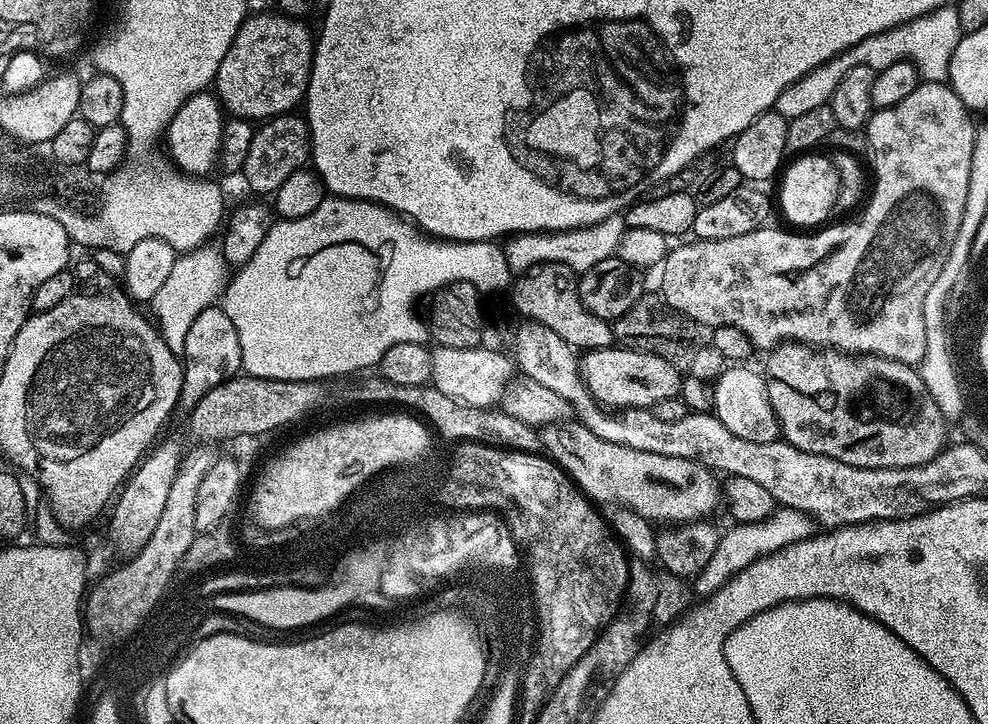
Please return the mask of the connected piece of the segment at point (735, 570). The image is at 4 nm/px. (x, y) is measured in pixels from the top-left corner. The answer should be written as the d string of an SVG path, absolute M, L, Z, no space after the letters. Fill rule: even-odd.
M783 506L777 507L776 511L771 512L764 520L749 524L733 523L731 527L729 532L725 531L721 535L710 562L706 562L706 566L702 566L702 570L694 578L697 597L703 598L716 592L731 576L738 574L746 566L750 566L750 562L754 562L766 554L774 554L794 542L802 542L806 538L816 535L818 531L816 520L807 512Z

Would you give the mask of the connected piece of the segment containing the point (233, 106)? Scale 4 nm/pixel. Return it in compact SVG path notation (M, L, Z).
M279 10L260 12L249 15L244 25L238 30L230 50L226 50L226 58L222 58L222 66L218 66L214 81L214 95L225 113L242 120L263 122L273 116L291 113L296 103L303 101L308 95L308 83L312 73L312 54L314 51L314 32L304 25L303 19L285 16Z

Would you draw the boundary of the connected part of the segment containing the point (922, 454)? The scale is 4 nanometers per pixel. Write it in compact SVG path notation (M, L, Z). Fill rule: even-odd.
M799 342L777 344L767 353L762 375L768 386L770 406L778 418L782 436L798 450L846 462L859 468L913 468L930 462L945 447L944 412L930 398L926 382L913 365L885 356L817 350Z

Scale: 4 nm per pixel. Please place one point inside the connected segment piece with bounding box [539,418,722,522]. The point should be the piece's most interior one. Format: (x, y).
(659, 487)

